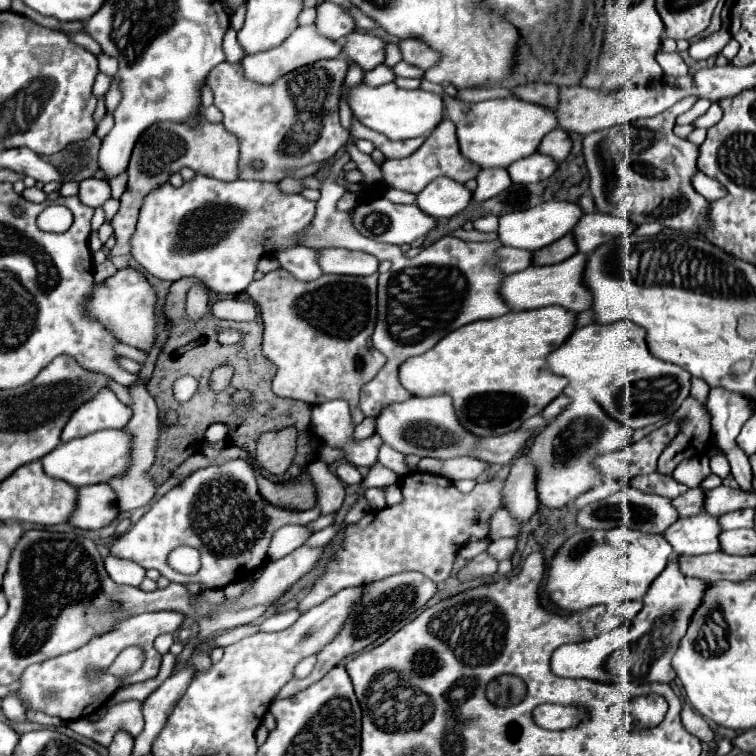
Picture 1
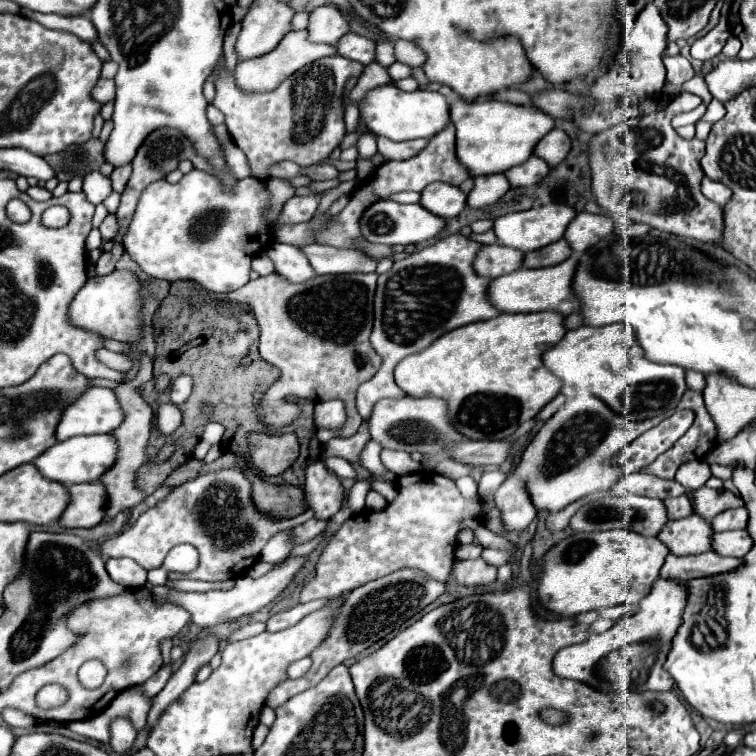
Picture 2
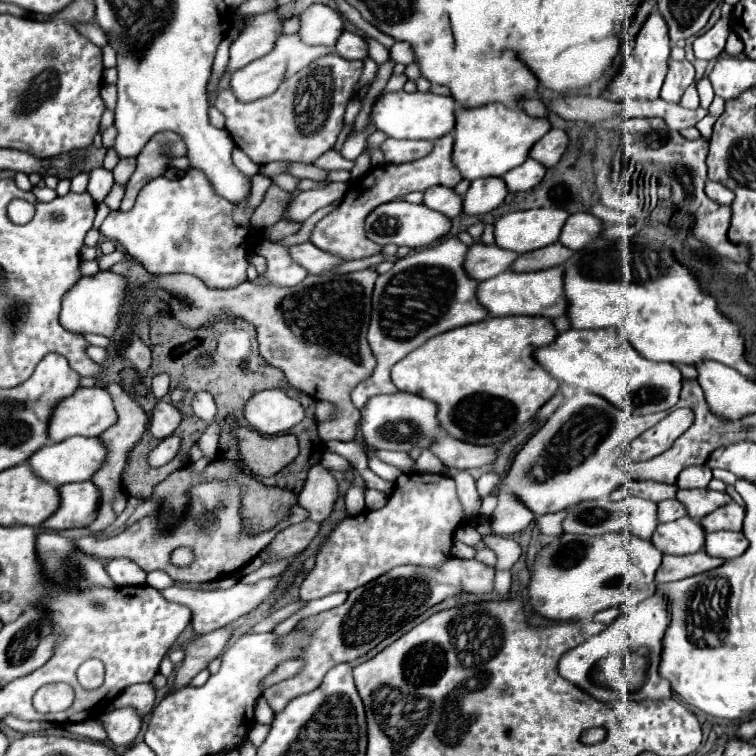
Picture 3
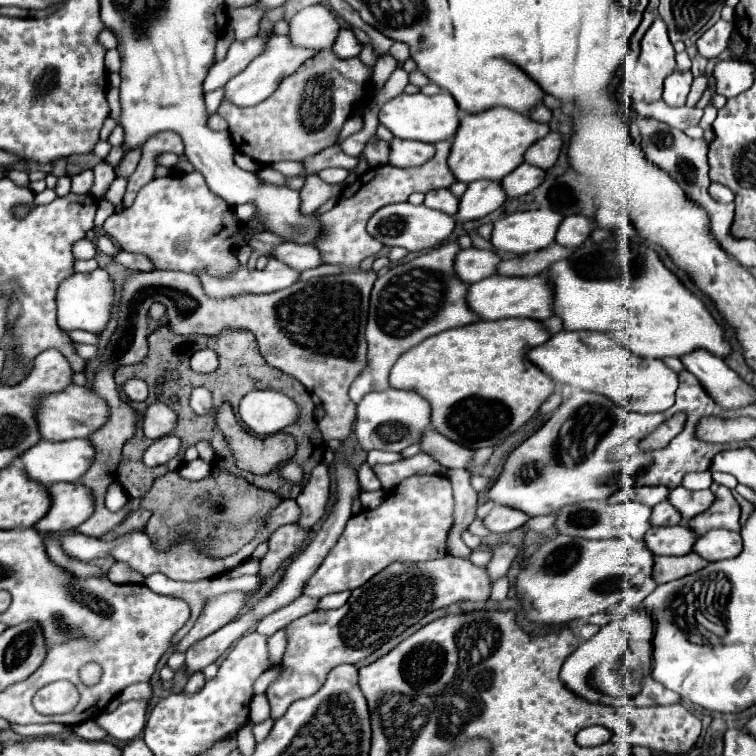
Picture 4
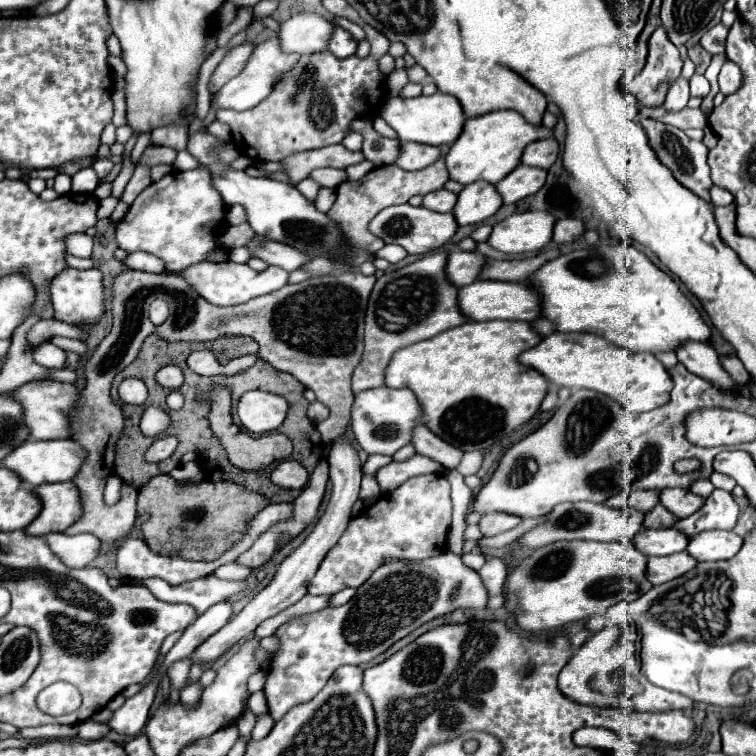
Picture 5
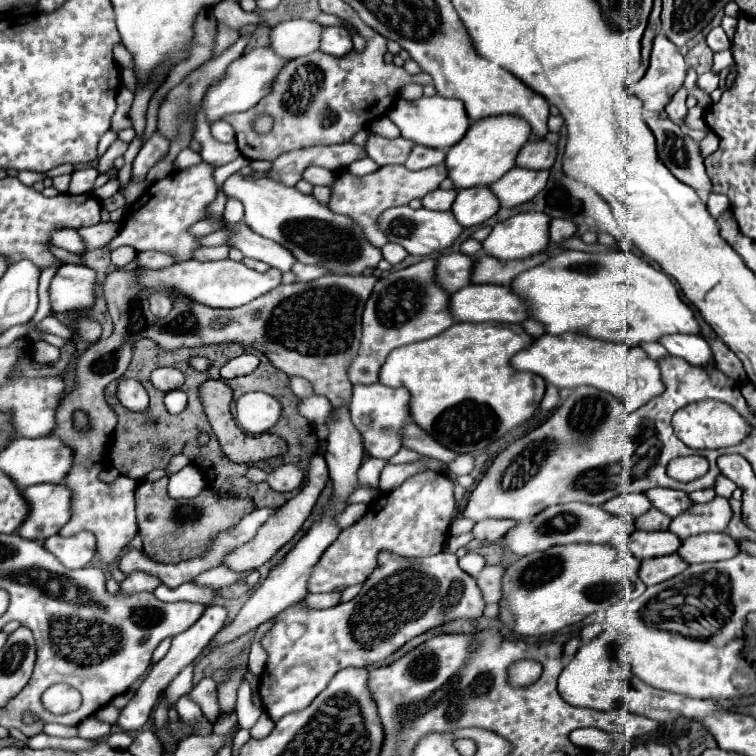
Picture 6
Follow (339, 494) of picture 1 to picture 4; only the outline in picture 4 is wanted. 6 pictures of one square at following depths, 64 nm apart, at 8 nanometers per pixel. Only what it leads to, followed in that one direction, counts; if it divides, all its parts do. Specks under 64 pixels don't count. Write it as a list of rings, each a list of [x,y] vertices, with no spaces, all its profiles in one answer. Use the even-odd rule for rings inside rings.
[[[320,462],[312,470],[310,480],[302,488],[300,496],[296,498],[296,502],[302,510],[302,516],[296,524],[300,528],[312,528],[324,516],[328,496],[330,496],[330,474],[328,474],[328,466],[324,462]]]

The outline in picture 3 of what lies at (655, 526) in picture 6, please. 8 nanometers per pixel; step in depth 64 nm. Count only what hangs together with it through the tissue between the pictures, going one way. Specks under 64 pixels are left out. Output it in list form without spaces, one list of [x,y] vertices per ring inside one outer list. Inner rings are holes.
[[[664,500],[658,504],[658,522],[674,522],[678,518],[682,518],[686,512],[682,508],[682,504],[678,500]]]

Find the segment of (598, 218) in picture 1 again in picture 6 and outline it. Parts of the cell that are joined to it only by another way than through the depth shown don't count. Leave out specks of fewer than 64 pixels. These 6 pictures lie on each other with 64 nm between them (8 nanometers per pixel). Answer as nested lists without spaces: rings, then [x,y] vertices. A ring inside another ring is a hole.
[[[556,218],[550,222],[550,240],[552,242],[562,242],[562,240],[570,238],[574,232],[576,232],[576,226],[570,220]]]

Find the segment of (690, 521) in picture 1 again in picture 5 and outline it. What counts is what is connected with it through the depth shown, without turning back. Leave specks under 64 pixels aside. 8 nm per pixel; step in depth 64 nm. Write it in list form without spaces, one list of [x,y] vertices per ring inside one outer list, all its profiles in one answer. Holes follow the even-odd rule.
[[[676,528],[664,530],[640,530],[634,536],[634,546],[644,552],[644,556],[670,556],[682,552],[688,544],[688,538]]]

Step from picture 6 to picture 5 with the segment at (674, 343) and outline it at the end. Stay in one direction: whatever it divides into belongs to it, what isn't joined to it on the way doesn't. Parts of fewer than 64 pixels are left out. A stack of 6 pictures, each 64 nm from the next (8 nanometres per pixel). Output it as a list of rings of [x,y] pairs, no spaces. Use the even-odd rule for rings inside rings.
[[[688,340],[688,344],[680,344],[680,348],[676,348],[676,356],[678,362],[682,362],[692,374],[698,374],[714,384],[720,384],[722,388],[730,388],[730,390],[736,388],[734,380],[722,370],[718,354],[712,346],[704,342]]]

